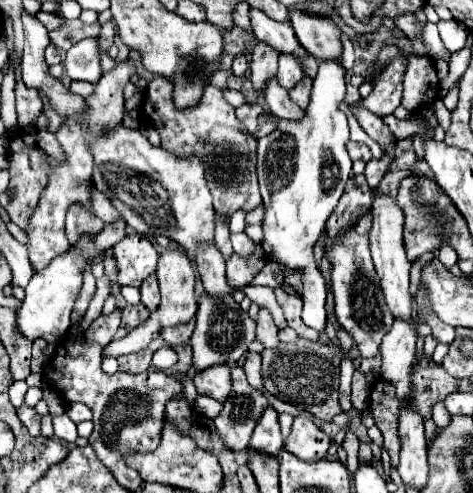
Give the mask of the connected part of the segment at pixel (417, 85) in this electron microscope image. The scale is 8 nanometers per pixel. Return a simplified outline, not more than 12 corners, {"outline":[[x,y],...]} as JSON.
{"outline":[[405,54],[401,106],[417,110],[439,96],[429,56]]}

